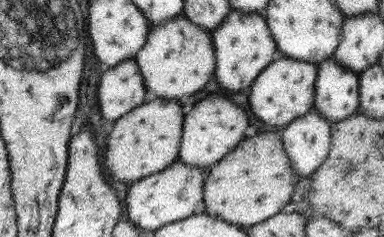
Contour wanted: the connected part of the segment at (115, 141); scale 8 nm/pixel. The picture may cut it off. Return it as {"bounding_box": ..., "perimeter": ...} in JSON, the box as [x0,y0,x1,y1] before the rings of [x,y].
{"bounding_box":[101,98,183,183],"perimeter":[[[156,98],[133,107],[113,124],[105,138],[105,153],[101,162],[109,179],[135,183],[144,176],[159,172],[178,158],[183,114],[176,99]]]}

